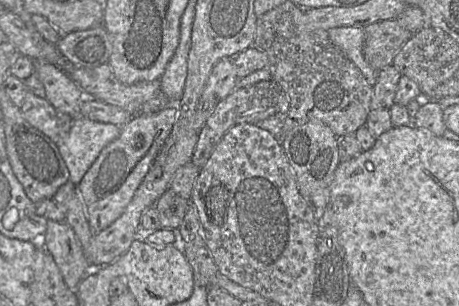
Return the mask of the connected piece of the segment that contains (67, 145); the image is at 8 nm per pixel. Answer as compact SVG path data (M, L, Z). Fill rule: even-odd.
M81 114L74 117L69 132L56 144L69 171L68 181L76 186L101 150L119 133L117 125L94 121Z

